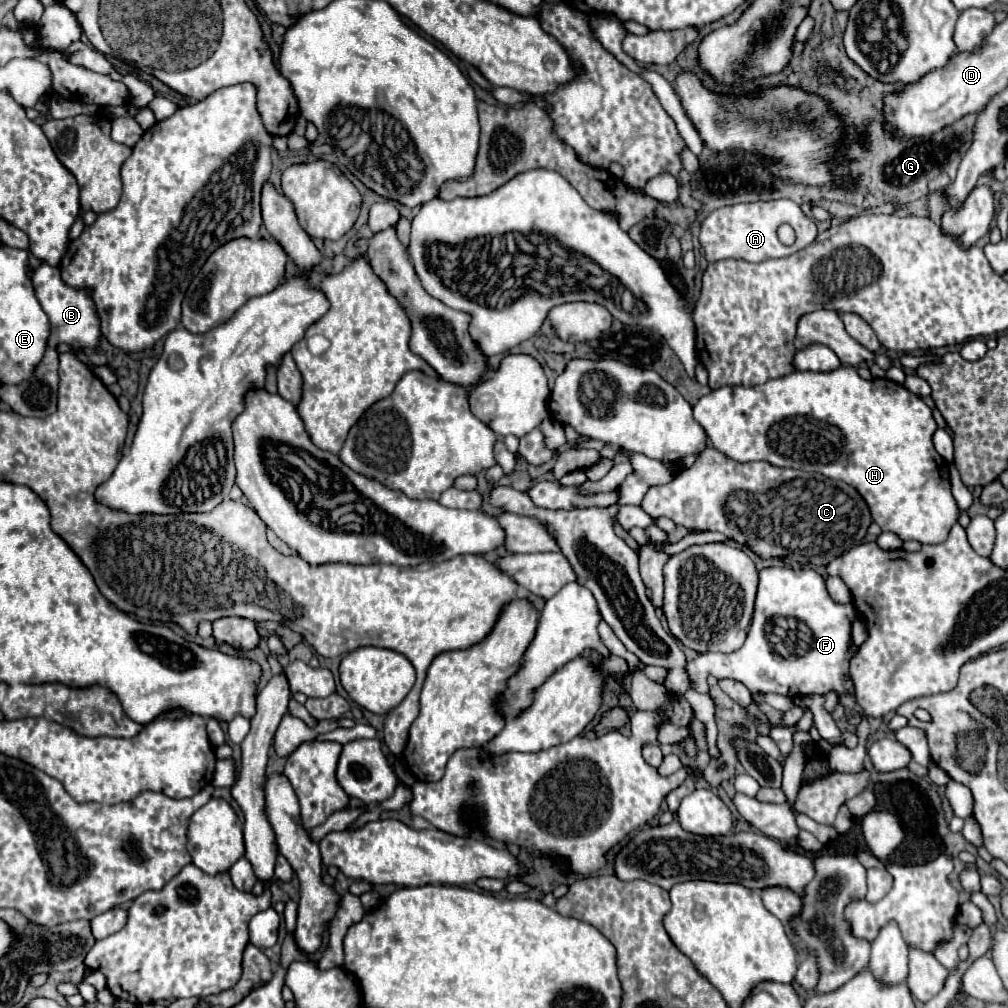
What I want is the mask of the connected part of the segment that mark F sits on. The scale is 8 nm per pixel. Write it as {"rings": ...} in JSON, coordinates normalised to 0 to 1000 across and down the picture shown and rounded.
{"rings":[[[761,563],[753,566],[753,584],[749,594],[747,616],[741,628],[741,634],[735,644],[727,648],[695,648],[691,654],[686,656],[686,662],[680,660],[684,670],[686,684],[691,688],[701,686],[701,670],[711,674],[723,672],[735,676],[743,686],[759,686],[759,688],[773,688],[779,691],[789,691],[797,688],[820,688],[828,686],[838,689],[836,670],[842,668],[842,656],[846,648],[842,648],[844,638],[844,618],[848,616],[850,608],[844,598],[832,600],[828,598],[818,582],[818,574],[811,570],[807,564],[785,564],[785,563]]]}

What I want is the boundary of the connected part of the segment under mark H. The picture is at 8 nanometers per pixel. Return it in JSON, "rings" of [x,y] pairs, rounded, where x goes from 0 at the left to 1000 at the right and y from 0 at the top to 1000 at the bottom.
{"rings":[[[832,364],[824,370],[789,368],[749,384],[719,382],[707,386],[693,396],[688,412],[707,443],[727,457],[761,457],[771,463],[809,467],[846,481],[860,497],[866,517],[876,527],[890,529],[896,537],[936,539],[941,523],[951,513],[951,503],[943,491],[939,459],[930,451],[924,438],[930,428],[926,410],[914,394],[880,374],[858,378],[850,372],[848,364]]]}

